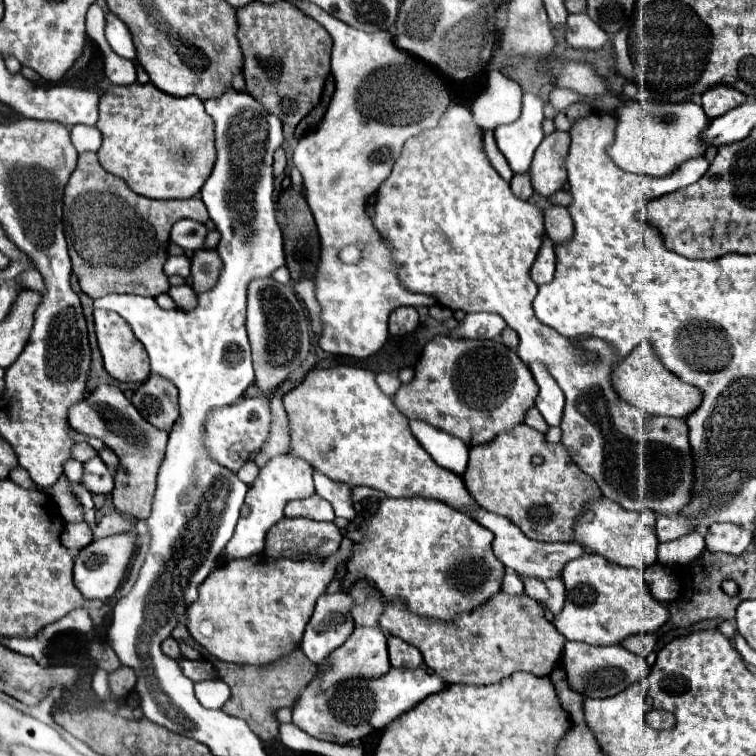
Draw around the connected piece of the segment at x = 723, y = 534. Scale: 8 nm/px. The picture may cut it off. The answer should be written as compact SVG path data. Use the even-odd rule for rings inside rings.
M717 523L717 525L709 527L709 531L705 535L705 543L707 543L709 553L739 555L751 543L751 537L753 535L747 529L741 529L731 523Z

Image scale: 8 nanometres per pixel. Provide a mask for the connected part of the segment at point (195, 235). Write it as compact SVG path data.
M181 219L171 229L171 243L175 243L181 249L197 251L204 246L205 235L207 235L207 227L203 223Z

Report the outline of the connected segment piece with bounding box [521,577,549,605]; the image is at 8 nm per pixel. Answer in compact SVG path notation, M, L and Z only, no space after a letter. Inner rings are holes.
M521 577L521 581L523 581L523 585L525 585L525 593L527 593L529 597L533 597L535 601L541 601L541 605L543 605L545 599L549 597L543 581L533 579L533 577Z

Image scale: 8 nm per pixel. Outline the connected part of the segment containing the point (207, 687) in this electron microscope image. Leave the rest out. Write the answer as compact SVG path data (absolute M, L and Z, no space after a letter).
M221 679L199 681L195 683L195 695L207 709L221 709L221 705L229 699L229 687Z

